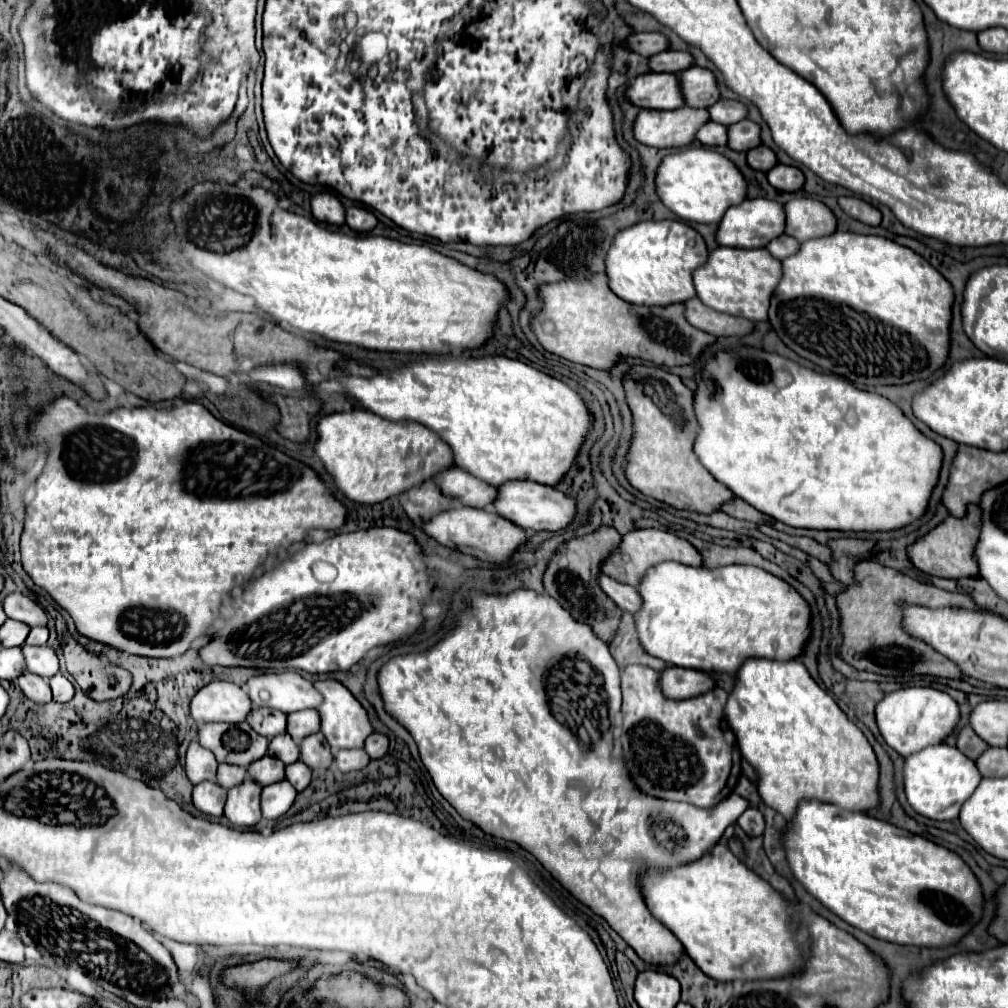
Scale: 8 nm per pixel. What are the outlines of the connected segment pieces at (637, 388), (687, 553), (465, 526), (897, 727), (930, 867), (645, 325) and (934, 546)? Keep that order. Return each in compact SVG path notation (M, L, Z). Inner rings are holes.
M632 365L622 379L622 387L634 427L624 469L628 483L648 497L696 513L712 513L720 509L724 501L732 499L732 491L718 483L692 451L698 423L692 409L692 391L682 379L662 367Z
M648 527L648 529L634 529L634 531L628 531L626 535L622 535L620 545L614 551L610 551L610 555L602 561L600 571L604 571L606 575L610 575L622 583L638 585L644 571L660 561L678 561L678 563L694 565L694 567L702 565L700 553L686 539L680 539L670 531L660 531L660 529Z
M456 507L456 509L446 509L442 513L436 513L430 521L422 523L422 531L446 547L456 547L482 561L494 561L494 563L504 563L514 553L514 549L518 549L528 537L528 533L524 533L512 521L502 519L492 511L476 509L476 507Z
M904 687L896 689L876 705L876 725L884 741L902 757L916 753L928 745L938 745L958 723L960 711L956 701L932 687Z
M800 801L794 817L786 823L786 827L782 829L782 847L786 853L786 861L790 865L790 871L794 875L796 881L802 883L802 887L814 897L818 899L824 907L828 907L832 913L836 913L840 919L844 919L848 925L876 937L876 939L884 939L890 943L898 943L898 945L930 945L930 947L944 947L950 945L954 941L958 941L962 935L968 933L968 929L978 923L980 915L982 915L982 891L980 891L980 883L976 881L976 877L972 875L970 867L952 851L948 851L946 847L940 847L920 835L912 835L906 829L898 829L896 825L890 825L886 821L874 819L866 813L856 813L856 811L846 811L840 809L838 805L830 805L830 803L820 803L820 801Z
M596 273L580 281L544 283L538 287L538 297L544 305L530 319L530 329L540 345L562 359L594 369L610 369L620 355L632 355L668 367L686 365L698 359L706 345L716 341L716 337L692 327L684 319L682 303L644 307L622 301L610 291L606 273Z
M968 505L966 515L962 519L948 515L938 527L922 535L918 541L908 545L908 559L914 563L916 569L936 575L936 577L946 577L946 579L960 579L960 577L978 577L978 567L974 563L974 545L978 539L980 531L980 507L978 505Z

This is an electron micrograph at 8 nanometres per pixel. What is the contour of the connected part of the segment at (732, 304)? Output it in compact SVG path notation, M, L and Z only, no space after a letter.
M716 247L710 251L708 261L694 269L694 287L698 299L714 311L744 317L750 321L766 321L768 305L776 283L780 281L782 267L766 249L736 249Z

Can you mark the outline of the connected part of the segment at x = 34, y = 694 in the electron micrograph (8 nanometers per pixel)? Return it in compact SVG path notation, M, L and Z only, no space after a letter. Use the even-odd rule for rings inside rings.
M24 673L18 677L18 685L24 691L24 695L28 699L32 699L34 703L48 703L52 701L52 691L46 679L42 679L40 675L34 673Z

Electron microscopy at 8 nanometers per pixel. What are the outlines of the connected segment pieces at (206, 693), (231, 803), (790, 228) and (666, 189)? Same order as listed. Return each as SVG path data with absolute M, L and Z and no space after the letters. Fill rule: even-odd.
M212 681L202 687L192 703L190 715L196 723L224 721L224 723L240 723L250 713L248 695L234 683L228 681Z
M250 777L240 787L228 791L224 817L236 827L254 827L260 821L260 791L262 787Z
M810 197L790 199L784 205L784 215L786 215L784 233L800 243L836 231L836 217L832 215L832 211L822 201Z
M682 149L662 159L656 169L656 193L660 201L684 221L718 223L724 211L746 197L746 183L740 171L724 155L710 149Z

